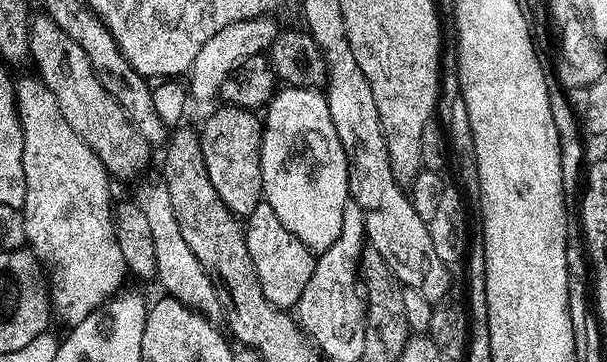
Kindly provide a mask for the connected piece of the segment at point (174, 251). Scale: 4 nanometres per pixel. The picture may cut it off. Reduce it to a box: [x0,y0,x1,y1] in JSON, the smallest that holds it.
[133,182,225,320]

